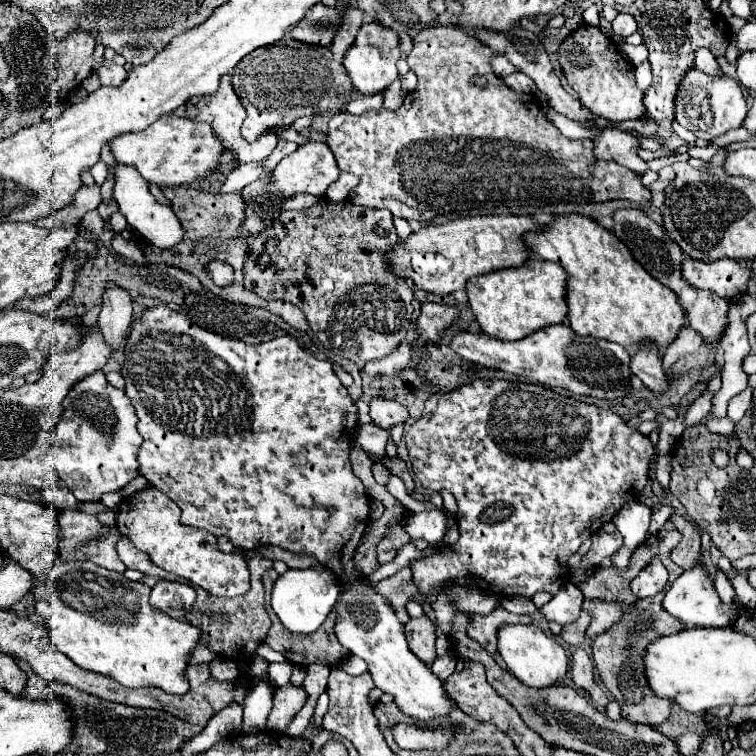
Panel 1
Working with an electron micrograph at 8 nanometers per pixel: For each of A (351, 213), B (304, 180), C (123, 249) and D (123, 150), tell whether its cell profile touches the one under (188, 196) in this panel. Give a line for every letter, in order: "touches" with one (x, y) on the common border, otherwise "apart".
A: touches (276, 300)
B: touches (243, 211)
C: touches (142, 253)
D: touches (175, 186)

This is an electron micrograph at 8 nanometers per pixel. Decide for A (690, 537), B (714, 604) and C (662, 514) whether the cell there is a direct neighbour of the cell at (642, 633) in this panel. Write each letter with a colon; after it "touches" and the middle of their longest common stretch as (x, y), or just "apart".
A: touches (676, 546)
B: touches (670, 613)
C: touches (656, 532)

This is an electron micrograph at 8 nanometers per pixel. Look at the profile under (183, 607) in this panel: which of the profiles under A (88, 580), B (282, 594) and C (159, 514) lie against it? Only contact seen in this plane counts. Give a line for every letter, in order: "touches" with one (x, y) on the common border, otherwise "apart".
A: touches (162, 611)
B: apart
C: touches (186, 582)

